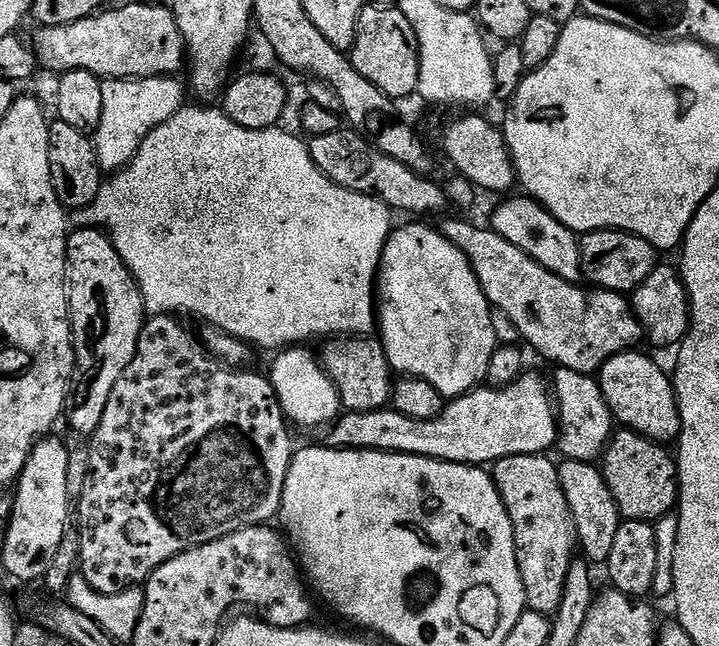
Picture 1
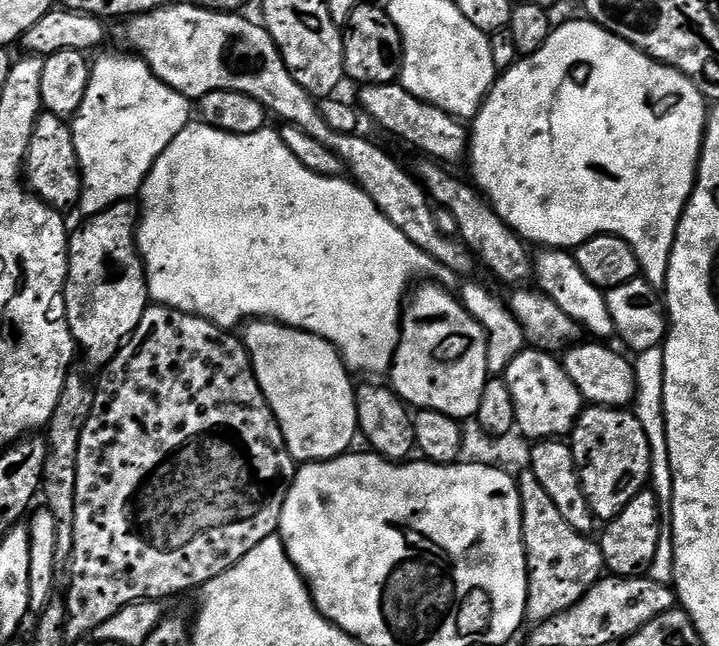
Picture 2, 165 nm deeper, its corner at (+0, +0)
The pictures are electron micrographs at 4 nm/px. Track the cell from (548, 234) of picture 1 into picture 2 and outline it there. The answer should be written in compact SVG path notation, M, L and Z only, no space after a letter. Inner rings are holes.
M544 248L537 251L534 256L534 280L539 291L549 296L566 315L574 318L585 333L593 332L593 337L610 338L616 336L616 327L610 318L608 300L605 293L586 274L582 274L582 266L578 266L575 255L563 248Z

